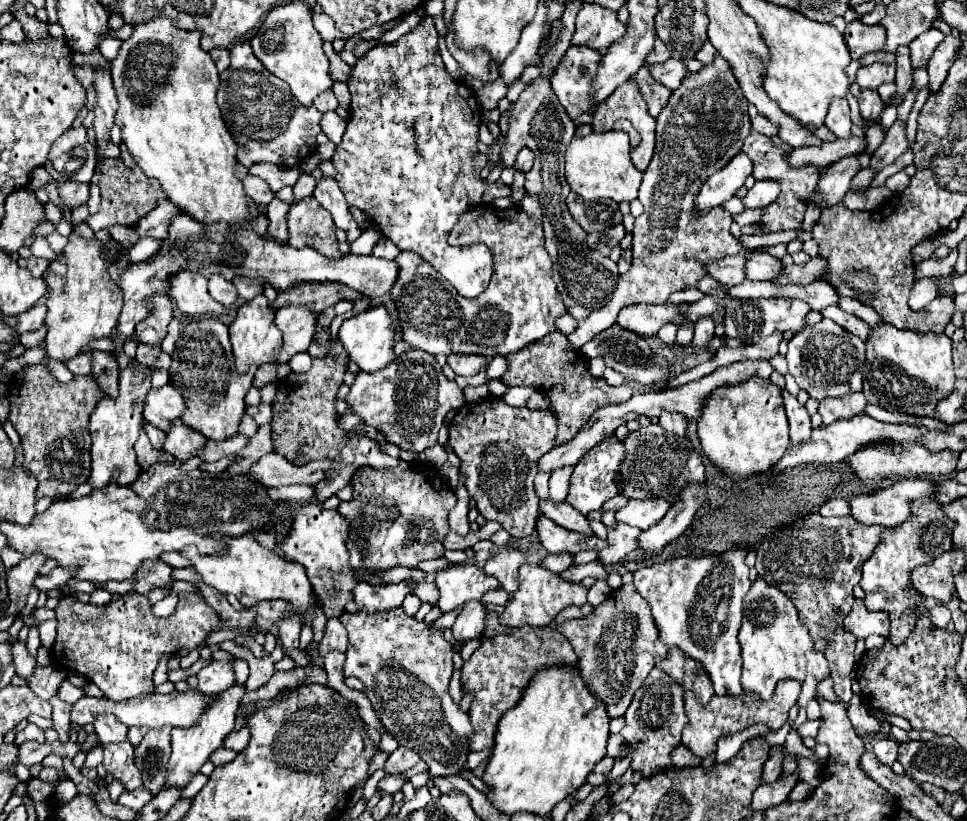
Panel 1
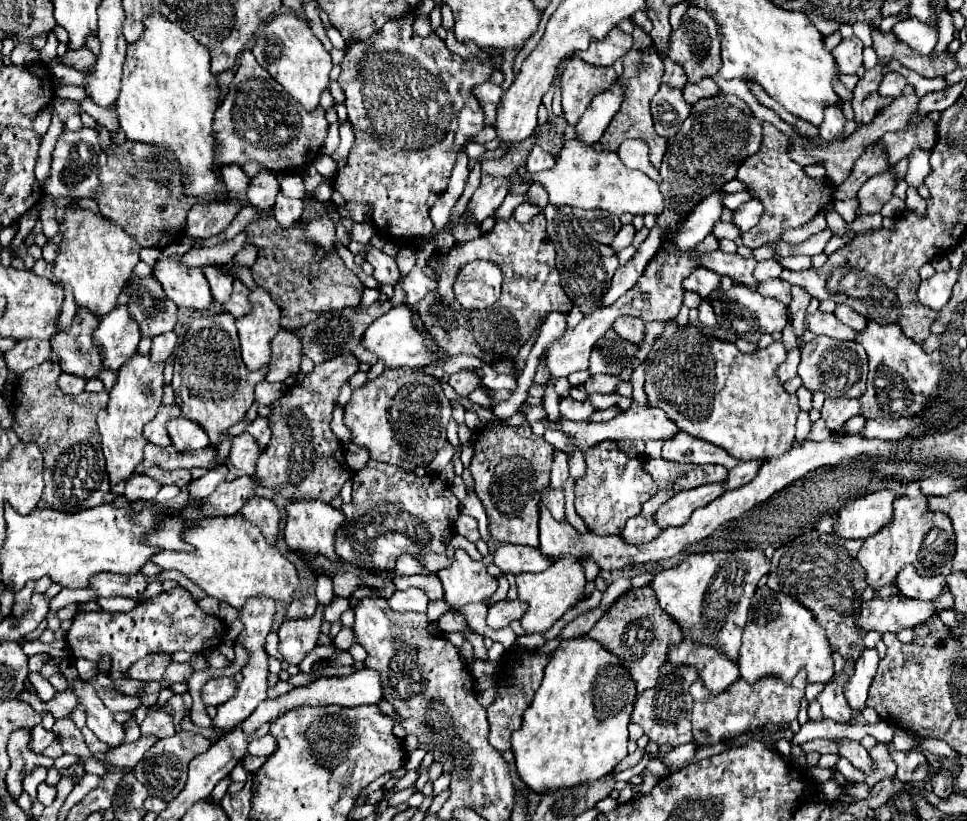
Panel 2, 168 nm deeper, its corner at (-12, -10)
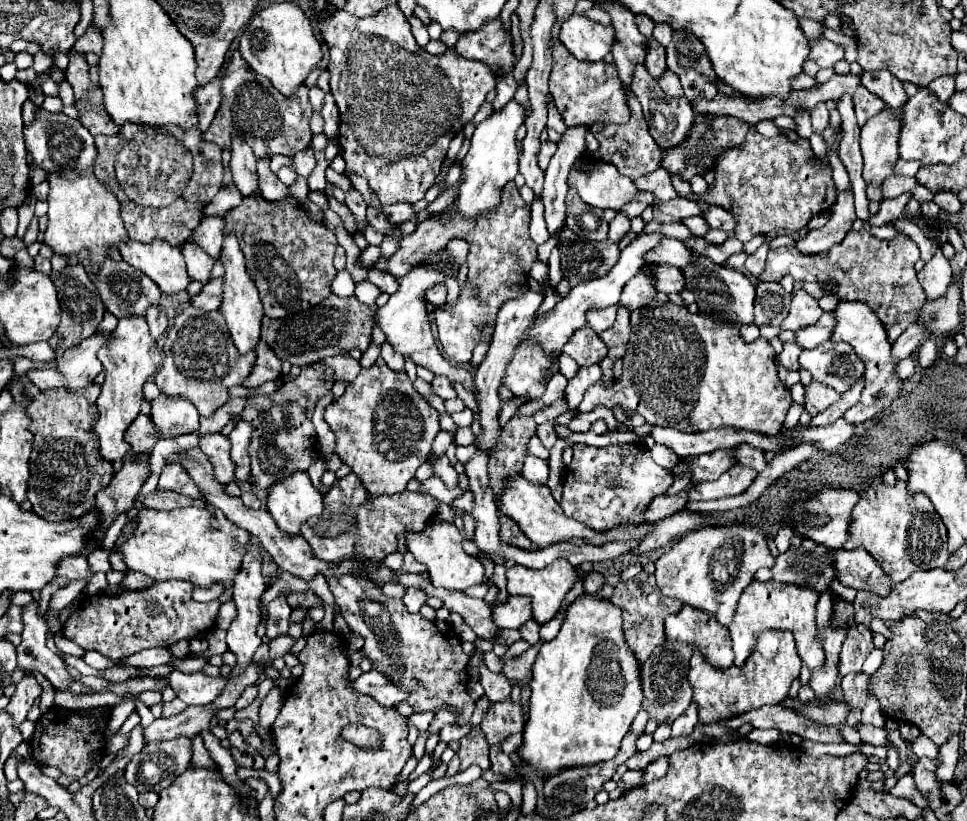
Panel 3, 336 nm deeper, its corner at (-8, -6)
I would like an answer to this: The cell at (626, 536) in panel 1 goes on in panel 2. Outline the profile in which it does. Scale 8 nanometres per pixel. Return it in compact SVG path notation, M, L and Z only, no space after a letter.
M638 514L626 522L626 528L622 530L622 538L628 542L650 542L660 534L658 524L654 522L654 516Z

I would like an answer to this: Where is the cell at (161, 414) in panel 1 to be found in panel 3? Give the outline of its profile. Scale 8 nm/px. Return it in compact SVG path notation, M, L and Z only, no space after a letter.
M140 414L132 426L126 432L126 440L132 446L132 454L142 454L142 452L150 452L154 448L154 444L158 442L158 432L154 422L150 420L150 416Z

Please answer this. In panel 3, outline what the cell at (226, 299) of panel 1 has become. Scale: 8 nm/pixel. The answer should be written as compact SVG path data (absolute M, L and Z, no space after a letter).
M186 244L182 248L182 256L186 260L186 268L188 268L190 278L206 284L210 280L212 268L214 268L214 258L210 258L204 250L200 250L198 246L192 246L192 244Z

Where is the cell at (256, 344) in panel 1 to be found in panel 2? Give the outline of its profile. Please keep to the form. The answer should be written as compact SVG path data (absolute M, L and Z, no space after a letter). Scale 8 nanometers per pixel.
M254 288L248 296L252 310L236 320L242 360L248 370L260 370L270 362L270 340L280 330L280 310L266 288Z

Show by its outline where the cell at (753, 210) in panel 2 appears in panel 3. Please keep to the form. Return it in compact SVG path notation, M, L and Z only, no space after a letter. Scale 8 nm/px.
M712 206L708 214L704 214L710 228L718 228L724 232L732 232L736 228L736 218L730 210L724 210L722 206Z

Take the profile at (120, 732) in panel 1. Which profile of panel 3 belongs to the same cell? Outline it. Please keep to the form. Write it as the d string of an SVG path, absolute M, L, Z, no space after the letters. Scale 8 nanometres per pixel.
M36 602L24 606L24 632L22 644L18 646L18 666L26 672L40 672L54 684L54 688L64 690L74 680L66 670L66 662L46 646L48 626L36 616L36 608Z

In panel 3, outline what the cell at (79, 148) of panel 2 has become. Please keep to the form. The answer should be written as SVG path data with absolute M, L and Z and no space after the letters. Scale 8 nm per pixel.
M40 108L36 112L36 120L32 126L24 128L24 138L26 138L26 148L28 152L34 156L36 166L40 166L46 176L48 174L60 174L62 178L76 178L78 174L82 174L84 170L92 170L98 150L94 146L94 138L92 134L74 118L68 118L66 114L58 112L46 112L44 108Z

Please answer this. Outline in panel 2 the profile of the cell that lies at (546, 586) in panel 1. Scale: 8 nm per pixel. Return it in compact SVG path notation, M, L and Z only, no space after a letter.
M564 556L562 560L556 560L548 570L540 572L540 574L530 574L530 572L522 572L516 574L516 586L518 586L518 598L526 600L530 604L528 612L524 614L522 628L526 632L546 632L548 628L552 628L552 624L574 604L580 602L582 592L584 592L584 568L582 564L572 558L572 556Z

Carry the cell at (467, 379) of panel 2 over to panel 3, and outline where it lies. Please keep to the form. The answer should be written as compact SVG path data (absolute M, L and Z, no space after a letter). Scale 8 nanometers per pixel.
M436 376L434 382L432 382L432 386L434 386L434 392L436 392L442 400L448 400L448 398L454 398L454 396L456 396L456 390L454 390L452 382L450 382L448 378L444 378L444 376Z

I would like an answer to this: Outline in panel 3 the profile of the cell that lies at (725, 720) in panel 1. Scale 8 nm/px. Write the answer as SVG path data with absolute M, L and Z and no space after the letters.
M768 630L758 636L758 644L754 654L746 660L742 668L732 666L728 670L714 670L700 652L694 652L690 660L690 672L688 682L694 690L692 700L696 702L700 710L700 722L714 724L714 722L726 722L738 714L744 714L748 710L758 710L764 704L780 704L790 690L792 680L800 676L800 656L794 646L794 636L790 632L780 630Z

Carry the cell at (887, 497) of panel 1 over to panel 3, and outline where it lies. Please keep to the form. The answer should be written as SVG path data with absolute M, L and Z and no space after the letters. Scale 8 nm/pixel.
M824 488L806 502L792 506L792 524L796 532L804 538L810 538L818 544L824 544L828 548L842 548L842 544L848 540L848 526L852 522L852 510L858 502L860 494L854 490L842 490L842 488Z

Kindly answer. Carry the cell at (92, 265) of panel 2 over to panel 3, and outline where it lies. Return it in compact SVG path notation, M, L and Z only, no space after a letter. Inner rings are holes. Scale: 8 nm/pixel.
M92 170L82 172L78 180L64 180L60 176L50 176L50 194L48 194L48 228L44 232L44 244L54 250L56 256L68 258L70 266L82 264L90 276L96 276L100 264L110 258L110 250L118 248L120 242L128 242L128 232L120 218L120 202L116 196L106 190ZM88 250L88 258L82 262L78 254Z

